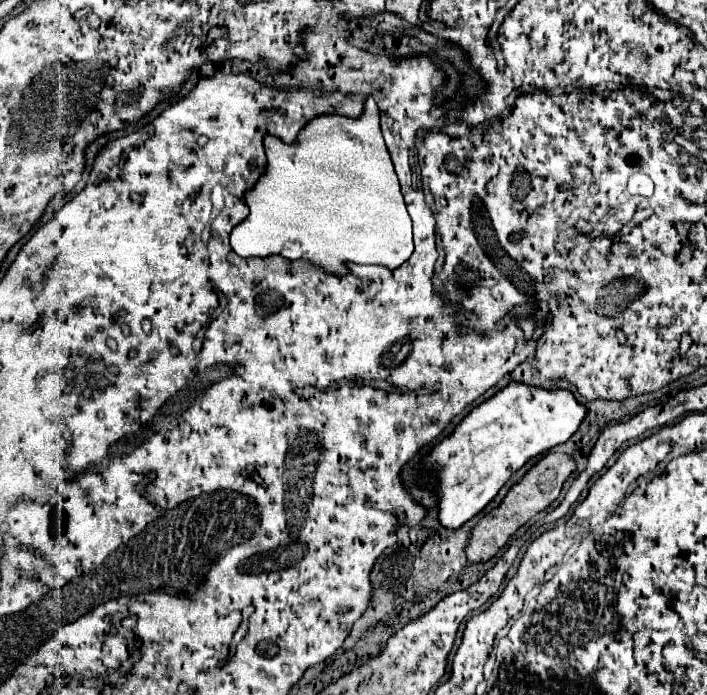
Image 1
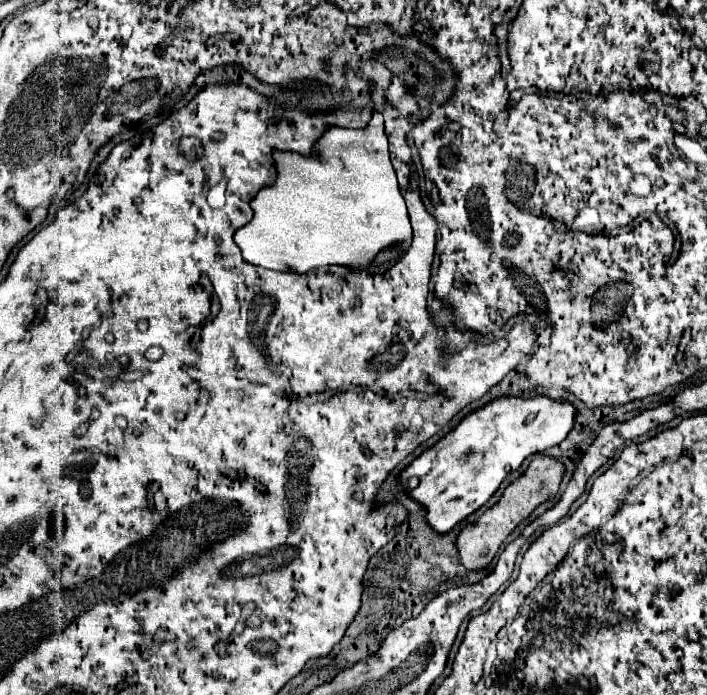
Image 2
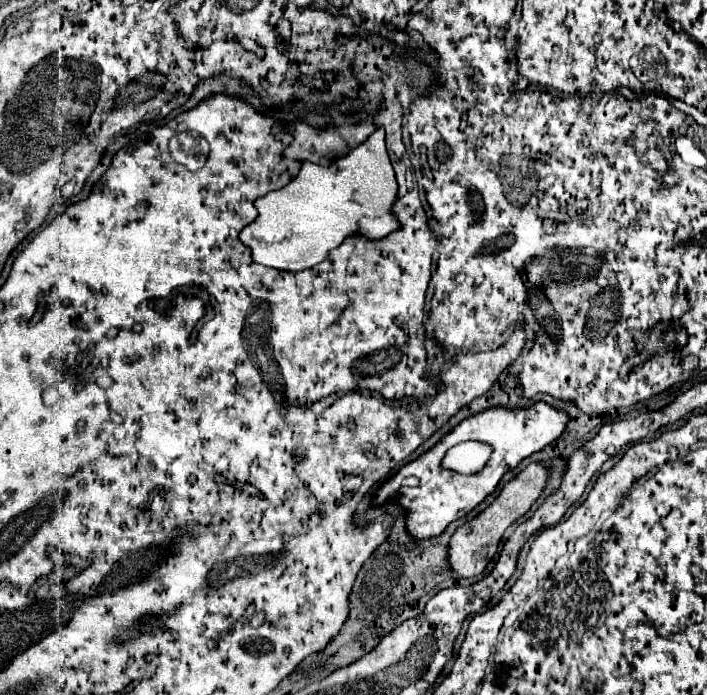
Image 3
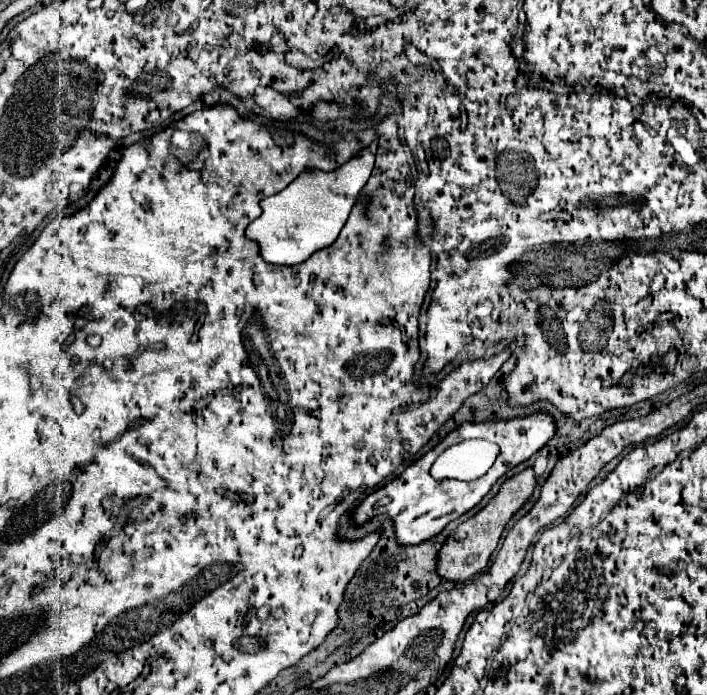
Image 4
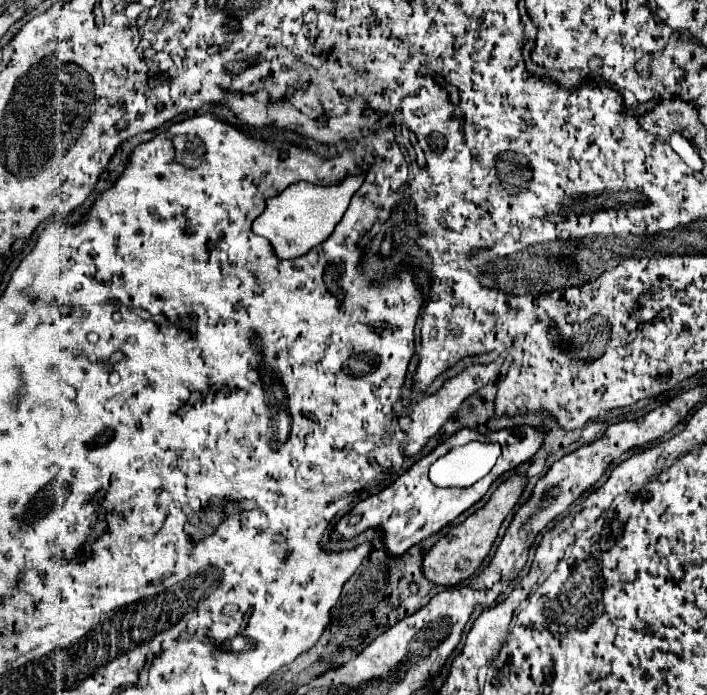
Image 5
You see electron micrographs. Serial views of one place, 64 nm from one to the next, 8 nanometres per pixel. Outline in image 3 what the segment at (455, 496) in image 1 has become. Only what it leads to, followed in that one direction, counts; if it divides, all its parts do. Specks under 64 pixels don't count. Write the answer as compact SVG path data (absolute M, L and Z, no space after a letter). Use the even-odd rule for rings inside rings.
M536 402L526 408L504 408L504 406L494 406L484 412L478 412L474 416L468 416L462 420L452 432L448 432L436 446L432 446L428 452L418 456L416 460L404 464L400 472L388 480L376 494L374 502L386 502L388 498L396 498L400 506L408 510L406 522L408 522L408 534L412 538L434 538L440 536L448 524L464 518L468 512L472 512L480 502L490 496L500 478L506 474L506 470L516 468L524 458L528 458L534 452L540 452L554 440L558 440L568 424L568 414L546 404L546 402ZM466 440L476 440L476 442L486 442L492 446L492 456L486 462L486 466L480 472L474 474L458 474L454 470L442 468L442 460L446 452ZM408 476L418 476L420 484L416 488L406 488L400 482Z

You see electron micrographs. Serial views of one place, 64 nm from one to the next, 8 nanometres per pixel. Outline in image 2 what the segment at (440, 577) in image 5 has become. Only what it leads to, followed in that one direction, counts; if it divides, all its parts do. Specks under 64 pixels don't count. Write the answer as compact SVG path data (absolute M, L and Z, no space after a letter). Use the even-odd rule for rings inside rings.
M536 456L530 462L528 470L504 490L498 504L494 504L490 510L486 510L476 522L464 526L464 530L460 532L460 536L456 540L462 566L466 566L468 570L486 568L492 562L492 558L496 556L496 552L500 550L502 542L514 532L514 528L518 524L522 524L540 504L544 504L556 496L564 472L566 472L566 466L560 458Z

